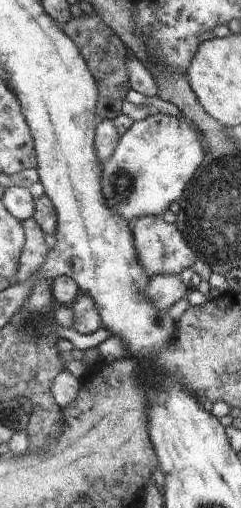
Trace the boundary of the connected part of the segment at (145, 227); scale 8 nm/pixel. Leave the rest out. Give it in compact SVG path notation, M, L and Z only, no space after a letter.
M171 216L141 217L134 228L135 245L139 251L139 261L147 269L149 277L163 274L181 275L185 269L193 267L198 261L197 253L189 247L187 239L177 227Z

